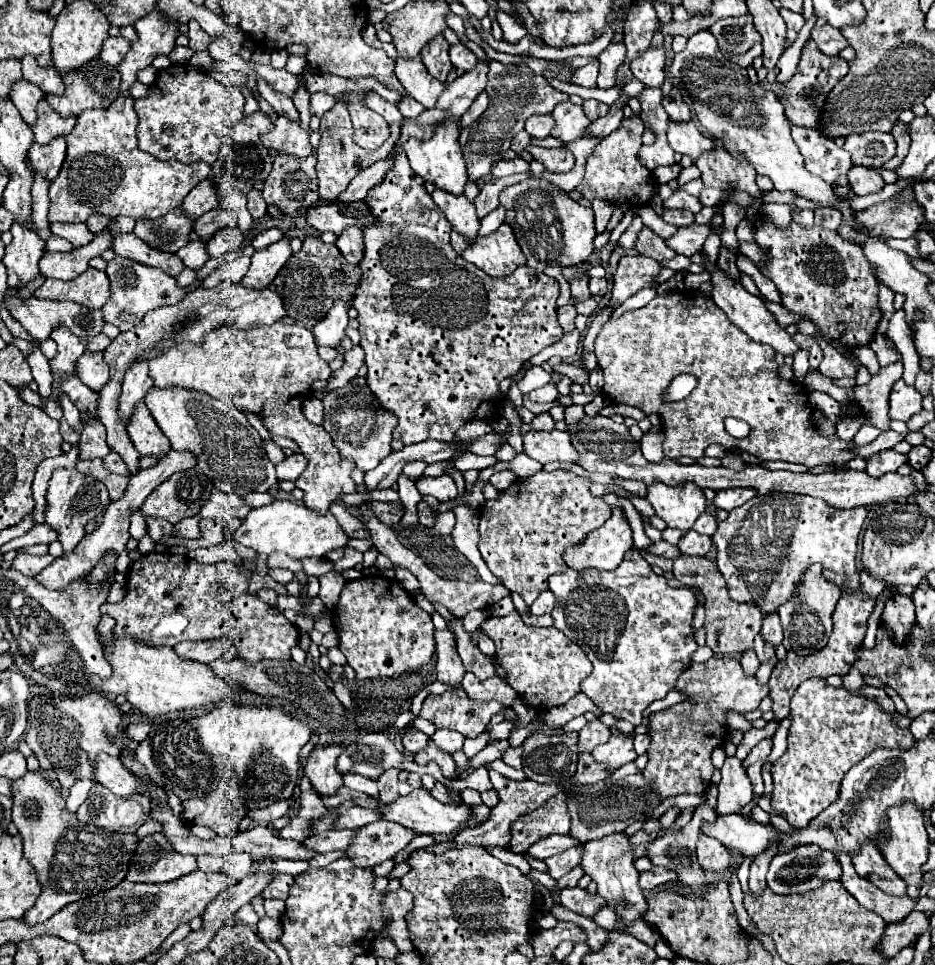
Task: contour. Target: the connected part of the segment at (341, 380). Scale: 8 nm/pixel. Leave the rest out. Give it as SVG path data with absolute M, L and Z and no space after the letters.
M354 346L352 350L348 350L344 354L342 368L338 372L334 372L334 376L332 376L334 382L328 380L326 388L328 390L334 390L334 388L340 388L340 386L346 386L352 378L356 378L356 374L358 374L358 370L360 370L362 364L364 364L364 352L362 352L360 346Z

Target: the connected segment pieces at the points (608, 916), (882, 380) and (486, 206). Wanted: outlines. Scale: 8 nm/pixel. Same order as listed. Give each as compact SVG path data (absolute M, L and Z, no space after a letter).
M602 906L602 908L600 908L600 910L598 910L594 916L592 916L592 920L594 920L598 926L606 928L606 930L622 926L622 924L618 922L618 916L614 914L614 910L610 910L608 906Z
M902 360L888 364L886 368L880 368L878 376L872 376L872 380L866 386L854 388L856 402L862 406L862 414L866 416L866 422L880 428L882 432L890 430L890 418L888 418L888 396L896 380L902 376Z
M512 174L512 176L506 176L506 178L492 178L484 184L484 188L480 190L480 194L476 196L474 200L474 206L476 206L476 212L480 218L484 218L486 214L490 214L494 208L498 208L498 194L500 190L504 190L506 186L510 184L516 184L524 178L528 178L530 174Z

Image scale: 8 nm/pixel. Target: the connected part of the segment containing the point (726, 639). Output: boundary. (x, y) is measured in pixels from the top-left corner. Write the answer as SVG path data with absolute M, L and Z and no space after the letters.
M678 556L674 560L674 578L680 584L690 584L690 586L696 586L704 592L704 596L706 596L704 626L708 628L706 644L714 650L714 654L742 654L742 652L746 652L746 648L752 648L754 638L760 634L760 626L762 626L764 616L756 606L730 600L728 590L726 590L726 582L710 558Z

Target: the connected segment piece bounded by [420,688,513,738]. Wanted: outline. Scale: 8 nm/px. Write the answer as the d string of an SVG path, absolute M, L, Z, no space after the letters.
M462 688L448 690L440 696L426 696L420 718L430 720L436 728L450 728L466 738L476 738L494 714L502 712L513 721L513 709L498 702L474 702Z

